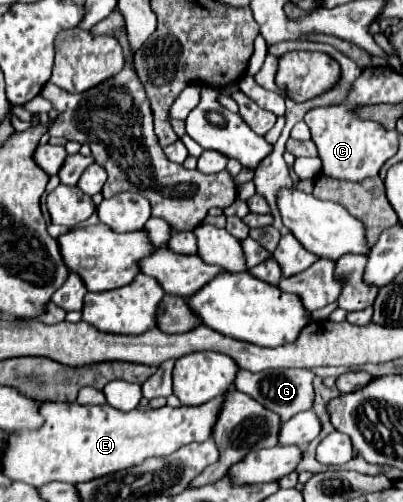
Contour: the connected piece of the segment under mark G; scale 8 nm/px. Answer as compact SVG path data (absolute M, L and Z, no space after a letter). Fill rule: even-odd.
M240 370L236 376L236 390L252 396L256 402L260 402L264 408L276 412L280 420L290 420L294 414L308 410L314 400L314 388L312 388L314 374L310 370L264 370L264 372L248 372Z

